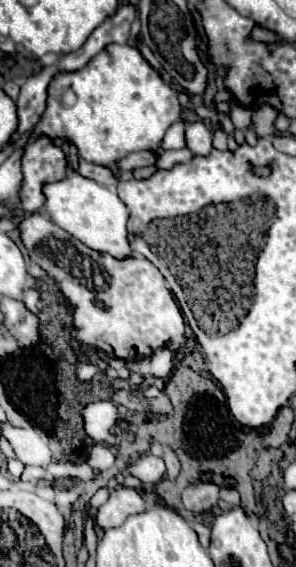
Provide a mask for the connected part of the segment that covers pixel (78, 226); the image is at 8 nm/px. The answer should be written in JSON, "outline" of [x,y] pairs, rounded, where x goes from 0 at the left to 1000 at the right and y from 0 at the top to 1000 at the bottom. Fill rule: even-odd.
{"outline":[[[233,295],[226,316],[152,326],[152,347],[159,347],[159,376],[172,379],[172,386],[294,436],[341,446],[368,446],[389,457],[429,457],[436,450],[449,450],[429,411],[436,372],[389,337],[307,316],[287,316],[267,305],[247,305]]]}

